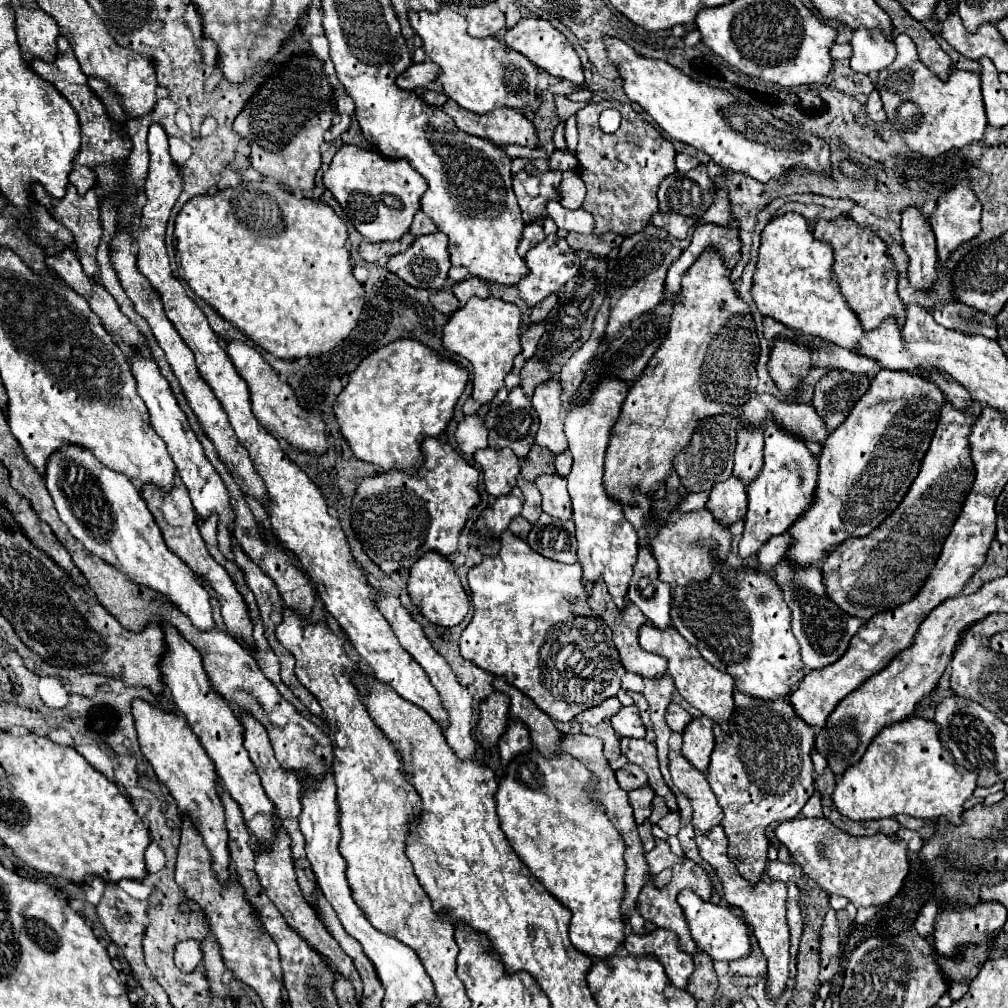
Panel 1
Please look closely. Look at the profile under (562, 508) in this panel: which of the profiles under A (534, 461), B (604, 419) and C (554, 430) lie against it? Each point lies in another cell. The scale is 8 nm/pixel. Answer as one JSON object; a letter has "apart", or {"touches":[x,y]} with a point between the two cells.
{"A":{"touches":[543,474]},"B":{"touches":[569,497]},"C":"apart"}

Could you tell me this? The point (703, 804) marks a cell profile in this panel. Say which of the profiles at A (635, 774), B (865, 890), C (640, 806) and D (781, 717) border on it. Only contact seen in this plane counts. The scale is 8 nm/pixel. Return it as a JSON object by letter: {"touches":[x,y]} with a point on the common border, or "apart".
{"A":"apart","B":"apart","C":"apart","D":{"touches":[715,797]}}

